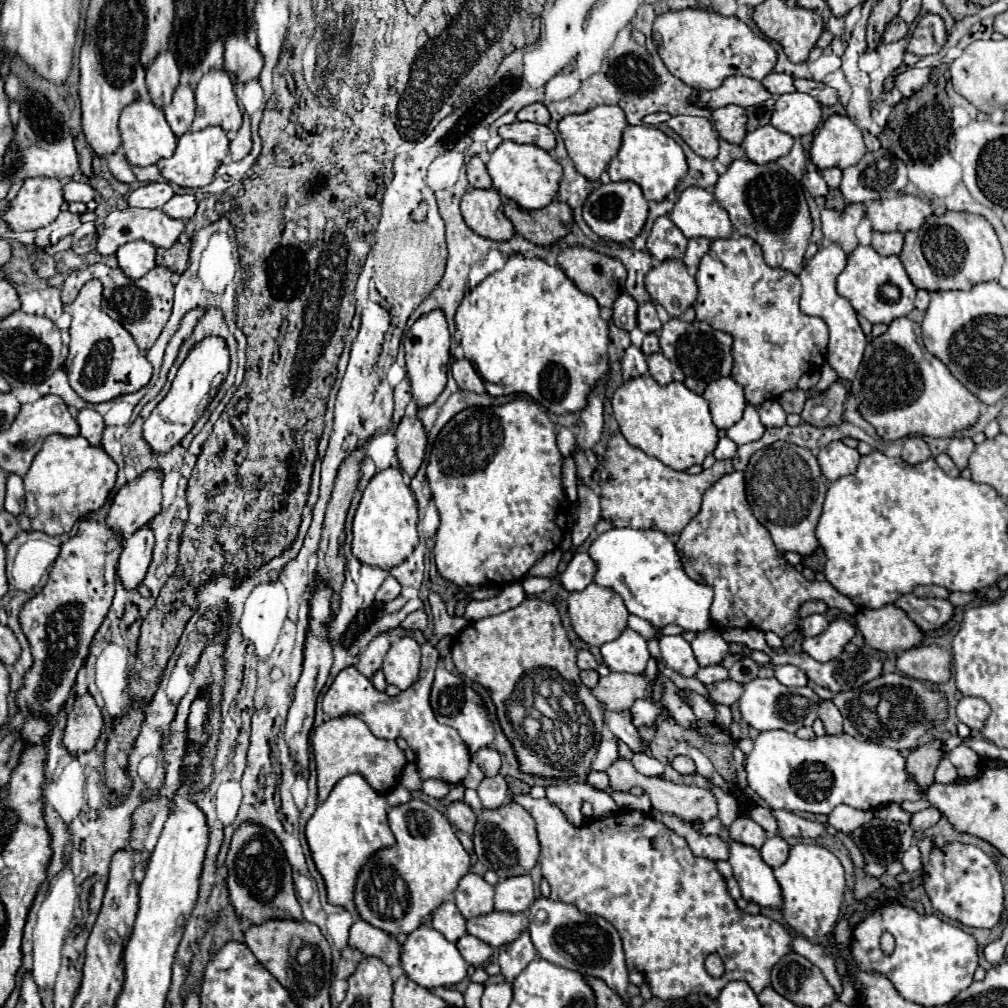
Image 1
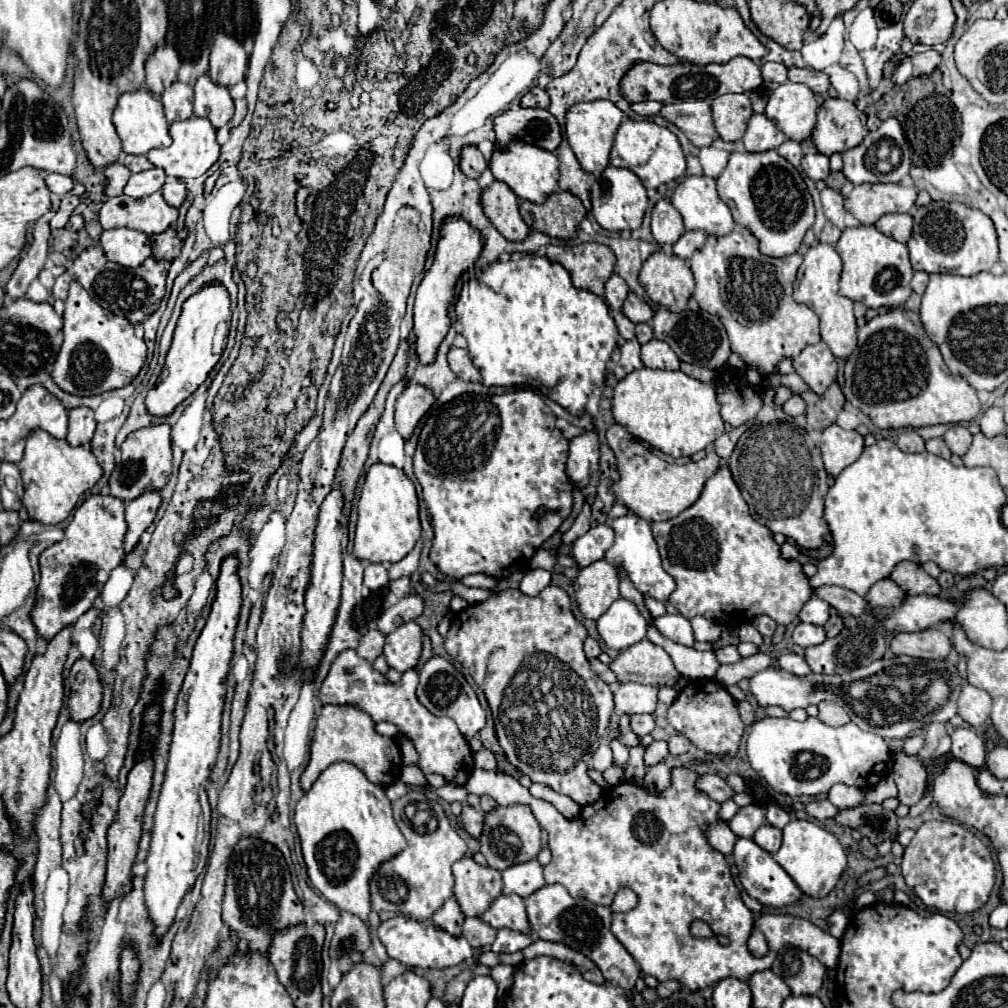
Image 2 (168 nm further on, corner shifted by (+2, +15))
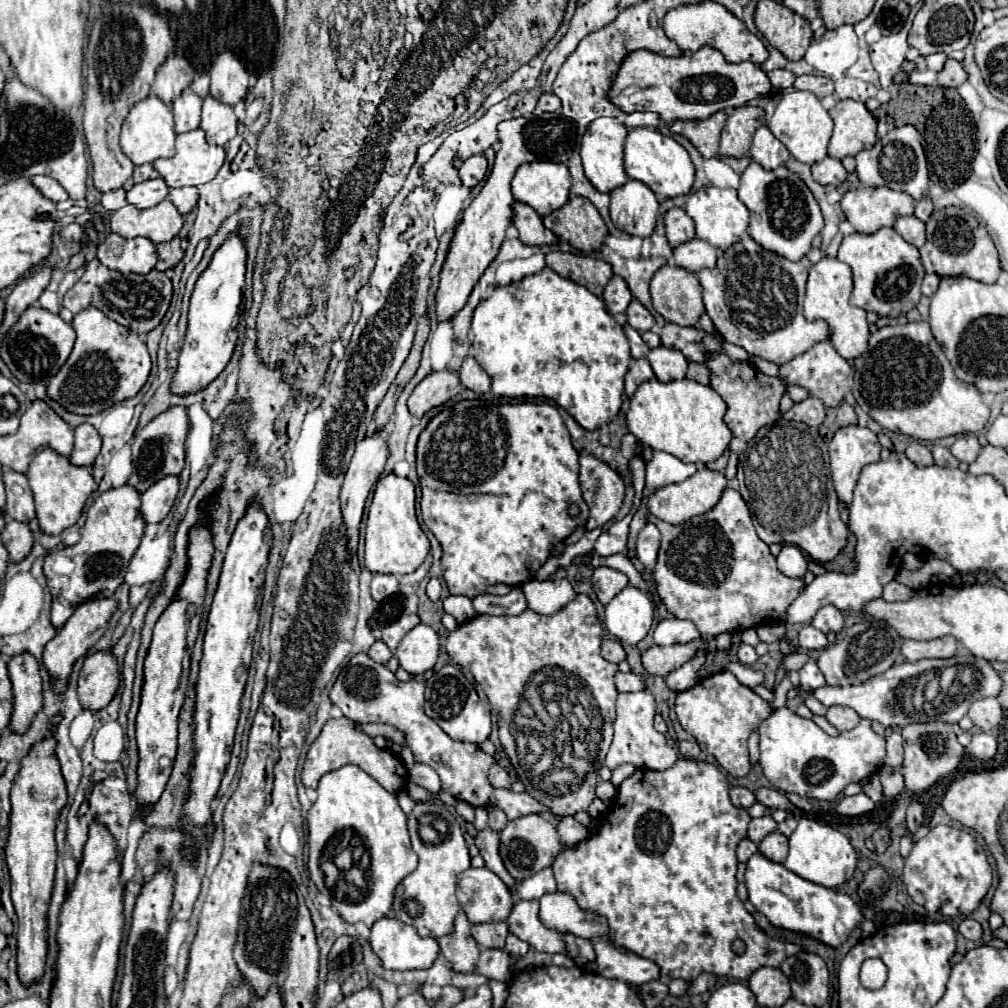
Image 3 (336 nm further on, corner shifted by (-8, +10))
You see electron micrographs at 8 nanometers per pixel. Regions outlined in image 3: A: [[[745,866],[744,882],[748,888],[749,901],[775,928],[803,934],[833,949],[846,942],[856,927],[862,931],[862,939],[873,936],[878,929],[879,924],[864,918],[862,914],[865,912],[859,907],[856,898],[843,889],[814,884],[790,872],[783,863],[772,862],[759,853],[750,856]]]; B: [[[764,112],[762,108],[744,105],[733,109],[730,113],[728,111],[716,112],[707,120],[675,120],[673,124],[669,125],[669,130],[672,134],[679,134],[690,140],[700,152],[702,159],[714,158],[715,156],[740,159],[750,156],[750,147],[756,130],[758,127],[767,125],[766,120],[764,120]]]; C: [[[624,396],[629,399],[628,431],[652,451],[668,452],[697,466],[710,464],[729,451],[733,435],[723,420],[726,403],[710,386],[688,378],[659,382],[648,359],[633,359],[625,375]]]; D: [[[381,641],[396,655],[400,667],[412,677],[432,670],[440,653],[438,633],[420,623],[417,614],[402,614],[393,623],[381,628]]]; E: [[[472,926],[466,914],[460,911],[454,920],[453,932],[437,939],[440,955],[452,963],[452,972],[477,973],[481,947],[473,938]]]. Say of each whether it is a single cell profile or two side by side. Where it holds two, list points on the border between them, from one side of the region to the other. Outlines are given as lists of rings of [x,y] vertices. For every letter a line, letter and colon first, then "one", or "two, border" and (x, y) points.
A: one
B: two, border (728, 112), (719, 137), (718, 155)
C: two, border (655, 379), (644, 381), (635, 390), (630, 399)
D: two, border (419, 623), (414, 625), (401, 638), (394, 653)
E: one

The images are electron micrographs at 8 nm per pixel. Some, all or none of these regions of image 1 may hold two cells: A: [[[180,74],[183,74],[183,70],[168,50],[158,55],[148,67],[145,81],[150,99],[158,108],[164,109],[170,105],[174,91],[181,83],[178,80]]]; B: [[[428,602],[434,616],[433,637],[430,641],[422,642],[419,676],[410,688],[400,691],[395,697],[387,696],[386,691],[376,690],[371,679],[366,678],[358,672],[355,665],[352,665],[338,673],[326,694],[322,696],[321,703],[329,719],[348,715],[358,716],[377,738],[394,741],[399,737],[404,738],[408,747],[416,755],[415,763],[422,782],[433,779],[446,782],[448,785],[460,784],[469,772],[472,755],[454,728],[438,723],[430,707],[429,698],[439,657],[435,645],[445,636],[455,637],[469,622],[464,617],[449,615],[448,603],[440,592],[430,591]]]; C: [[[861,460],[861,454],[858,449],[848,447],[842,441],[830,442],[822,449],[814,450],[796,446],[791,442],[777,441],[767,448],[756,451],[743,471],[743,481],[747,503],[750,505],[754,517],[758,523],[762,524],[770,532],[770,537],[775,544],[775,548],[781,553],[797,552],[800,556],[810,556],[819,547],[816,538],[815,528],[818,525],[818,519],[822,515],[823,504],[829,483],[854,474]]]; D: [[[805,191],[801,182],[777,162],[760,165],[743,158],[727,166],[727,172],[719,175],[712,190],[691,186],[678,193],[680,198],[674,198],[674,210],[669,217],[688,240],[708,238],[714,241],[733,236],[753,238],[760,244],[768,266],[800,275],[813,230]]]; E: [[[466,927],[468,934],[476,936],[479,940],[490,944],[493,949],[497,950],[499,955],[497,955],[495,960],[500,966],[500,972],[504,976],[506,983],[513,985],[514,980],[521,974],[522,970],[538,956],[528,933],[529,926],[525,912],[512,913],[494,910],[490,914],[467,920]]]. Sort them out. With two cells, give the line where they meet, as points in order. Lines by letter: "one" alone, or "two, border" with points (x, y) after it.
A: one
B: one
C: two, border (816, 452), (817, 464), (821, 473), (829, 482)
D: two, border (712, 190), (715, 201), (725, 211), (736, 235)
E: two, border (527, 929), (512, 940), (497, 950)

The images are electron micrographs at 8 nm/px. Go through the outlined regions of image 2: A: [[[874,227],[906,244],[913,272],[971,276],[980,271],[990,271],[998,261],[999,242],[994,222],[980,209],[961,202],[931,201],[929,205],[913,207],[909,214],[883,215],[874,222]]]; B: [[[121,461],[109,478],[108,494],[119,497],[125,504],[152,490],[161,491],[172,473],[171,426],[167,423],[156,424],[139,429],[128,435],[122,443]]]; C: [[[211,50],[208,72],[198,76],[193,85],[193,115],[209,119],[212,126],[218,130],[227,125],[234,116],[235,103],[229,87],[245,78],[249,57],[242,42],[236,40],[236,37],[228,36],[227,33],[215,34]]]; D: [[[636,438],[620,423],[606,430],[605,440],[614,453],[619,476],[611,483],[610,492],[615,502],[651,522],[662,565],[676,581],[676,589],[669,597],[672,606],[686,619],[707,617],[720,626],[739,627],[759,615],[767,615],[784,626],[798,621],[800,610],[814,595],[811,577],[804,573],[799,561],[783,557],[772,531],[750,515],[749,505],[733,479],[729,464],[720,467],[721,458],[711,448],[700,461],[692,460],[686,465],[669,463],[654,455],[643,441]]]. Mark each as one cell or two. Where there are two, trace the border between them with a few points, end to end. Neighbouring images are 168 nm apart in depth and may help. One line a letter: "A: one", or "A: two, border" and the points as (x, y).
A: two, border (910, 213), (912, 227), (906, 243)
B: one
C: two, border (208, 72), (216, 82), (228, 88)
D: two, border (720, 467), (705, 481), (697, 498), (686, 508), (667, 520), (651, 522)

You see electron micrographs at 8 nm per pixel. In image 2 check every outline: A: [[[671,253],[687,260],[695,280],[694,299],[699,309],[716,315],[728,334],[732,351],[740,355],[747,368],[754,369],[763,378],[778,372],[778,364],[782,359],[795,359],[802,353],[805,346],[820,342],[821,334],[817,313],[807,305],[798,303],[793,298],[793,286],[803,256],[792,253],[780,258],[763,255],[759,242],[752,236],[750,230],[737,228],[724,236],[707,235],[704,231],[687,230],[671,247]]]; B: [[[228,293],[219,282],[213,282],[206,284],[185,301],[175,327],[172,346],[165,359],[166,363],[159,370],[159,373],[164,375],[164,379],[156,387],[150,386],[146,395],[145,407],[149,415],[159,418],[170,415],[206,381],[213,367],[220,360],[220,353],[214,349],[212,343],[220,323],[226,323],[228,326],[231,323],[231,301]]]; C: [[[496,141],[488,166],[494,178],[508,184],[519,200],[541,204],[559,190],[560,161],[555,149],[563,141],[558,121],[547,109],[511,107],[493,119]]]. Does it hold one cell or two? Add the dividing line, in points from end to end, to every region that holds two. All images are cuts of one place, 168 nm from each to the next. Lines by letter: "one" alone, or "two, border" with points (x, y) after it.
A: two, border (708, 235), (703, 245), (686, 259)
B: one
C: two, border (495, 146), (506, 144), (513, 138), (520, 138), (554, 152)

